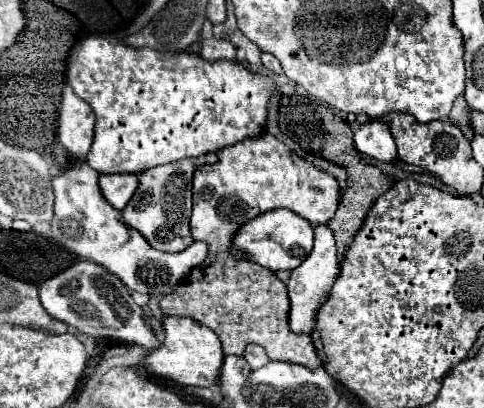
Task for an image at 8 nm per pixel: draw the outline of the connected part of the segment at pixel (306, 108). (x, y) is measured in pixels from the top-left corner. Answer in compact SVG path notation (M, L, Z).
M284 94L280 100L280 106L278 106L278 128L280 128L280 134L286 136L286 140L294 142L294 148L304 148L318 158L334 162L340 168L344 168L348 174L348 186L340 198L338 210L336 210L334 218L326 224L334 232L334 240L336 240L336 248L338 248L338 264L340 264L344 260L354 236L358 234L356 230L362 228L364 218L370 212L370 208L374 206L376 198L382 196L386 190L390 190L396 180L392 176L384 174L378 166L366 162L360 156L360 152L354 148L350 124L344 118L340 118L338 114L334 114L322 102L316 102L312 96Z

